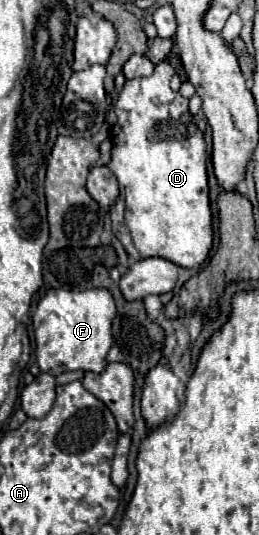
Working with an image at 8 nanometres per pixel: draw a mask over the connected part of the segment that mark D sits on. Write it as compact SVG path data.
M162 61L150 77L128 79L118 95L118 121L112 127L112 159L108 167L120 185L120 203L110 209L110 217L116 237L130 257L164 257L182 267L198 267L208 257L214 239L206 175L208 153L204 135L198 131L192 113L188 111L188 99L170 89L170 79L174 75L174 67L168 61Z

